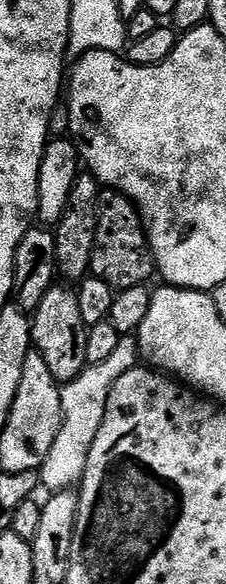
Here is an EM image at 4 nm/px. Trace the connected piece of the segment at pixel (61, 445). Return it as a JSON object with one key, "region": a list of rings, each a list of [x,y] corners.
{"region":[[[134,336],[121,337],[116,342],[116,350],[105,362],[96,362],[82,371],[72,382],[61,385],[62,389],[62,425],[60,434],[56,434],[56,443],[52,445],[52,454],[43,462],[40,469],[40,484],[51,493],[70,490],[81,481],[92,442],[100,434],[100,422],[104,422],[104,410],[108,406],[108,394],[112,386],[128,370],[139,367],[138,341]]]}

